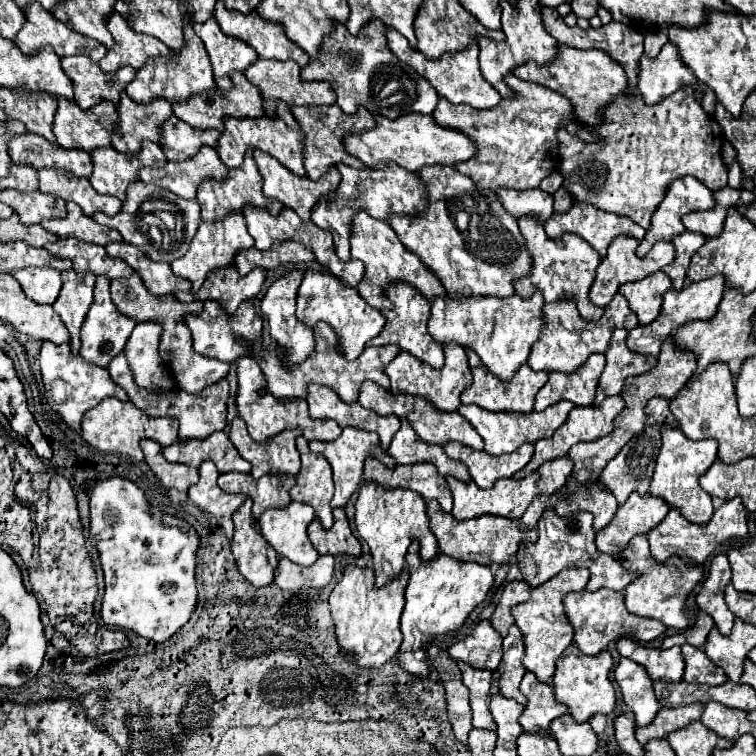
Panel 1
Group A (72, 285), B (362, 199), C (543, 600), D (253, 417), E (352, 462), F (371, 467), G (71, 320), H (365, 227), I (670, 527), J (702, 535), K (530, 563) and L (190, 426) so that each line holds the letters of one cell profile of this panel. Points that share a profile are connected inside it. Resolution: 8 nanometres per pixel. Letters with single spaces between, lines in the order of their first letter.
A G
B
C
D
E
F
H
I J
K
L

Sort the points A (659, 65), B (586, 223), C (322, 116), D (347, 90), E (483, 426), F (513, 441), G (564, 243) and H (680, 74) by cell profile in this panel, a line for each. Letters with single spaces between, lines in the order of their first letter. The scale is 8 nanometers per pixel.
A H
B
C
D
E F
G

